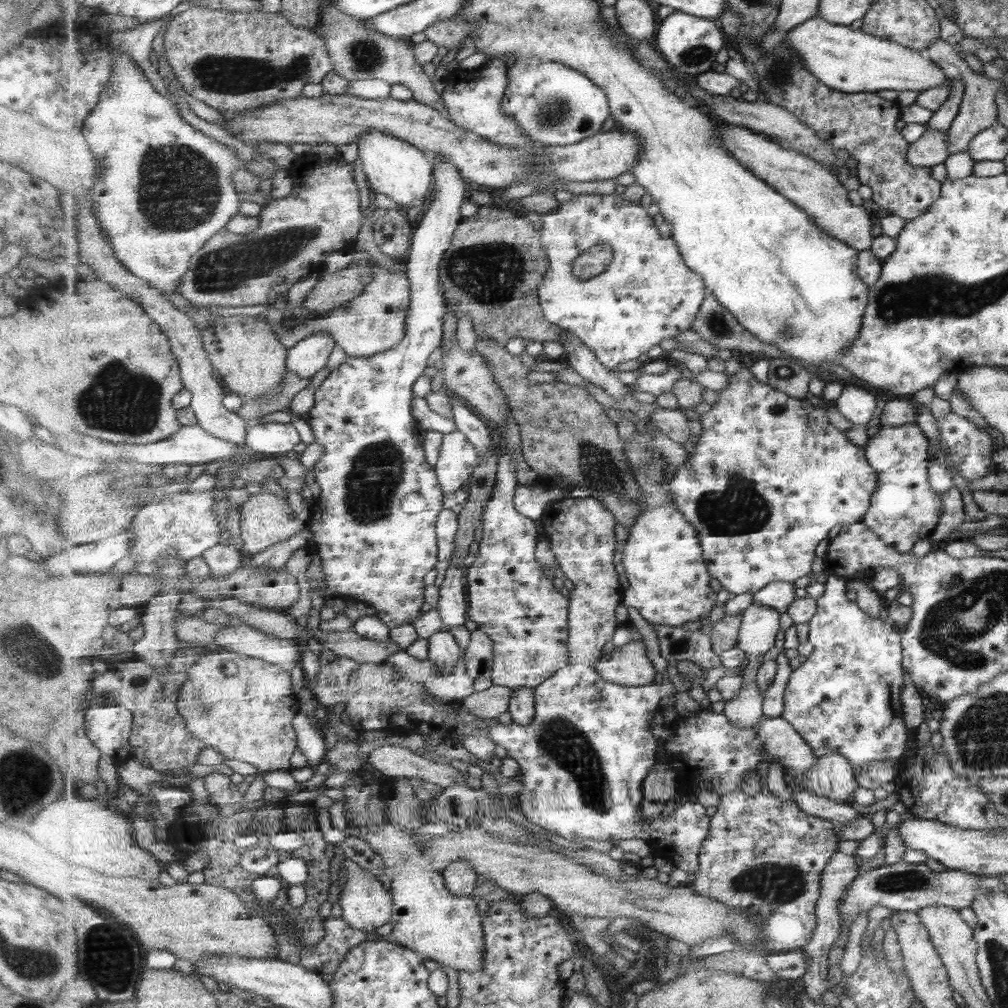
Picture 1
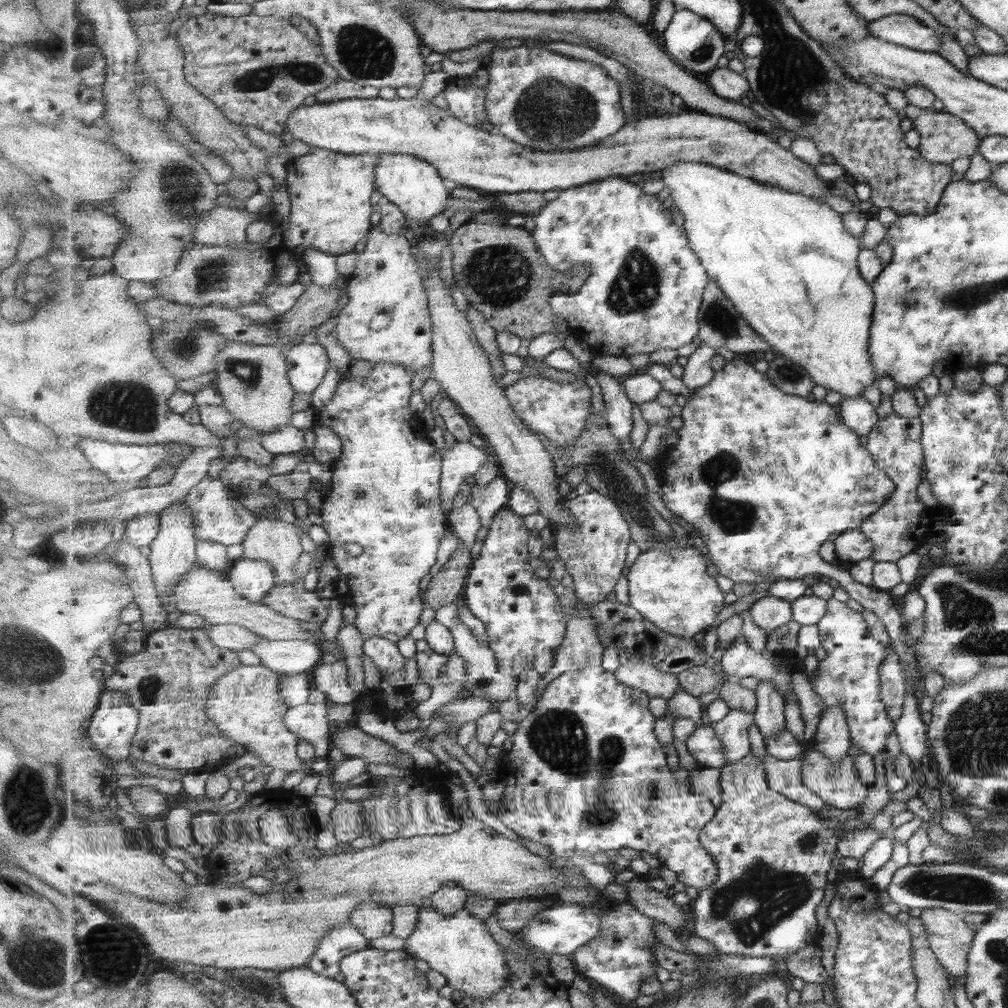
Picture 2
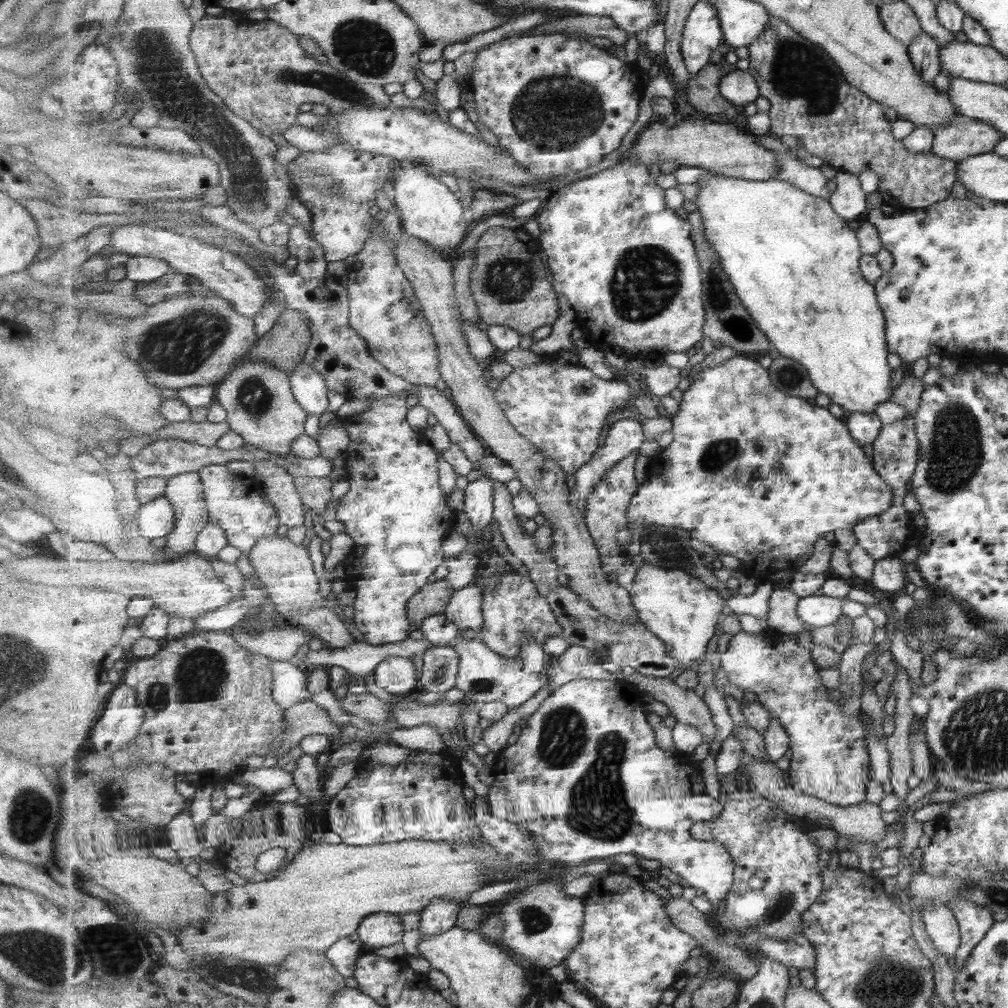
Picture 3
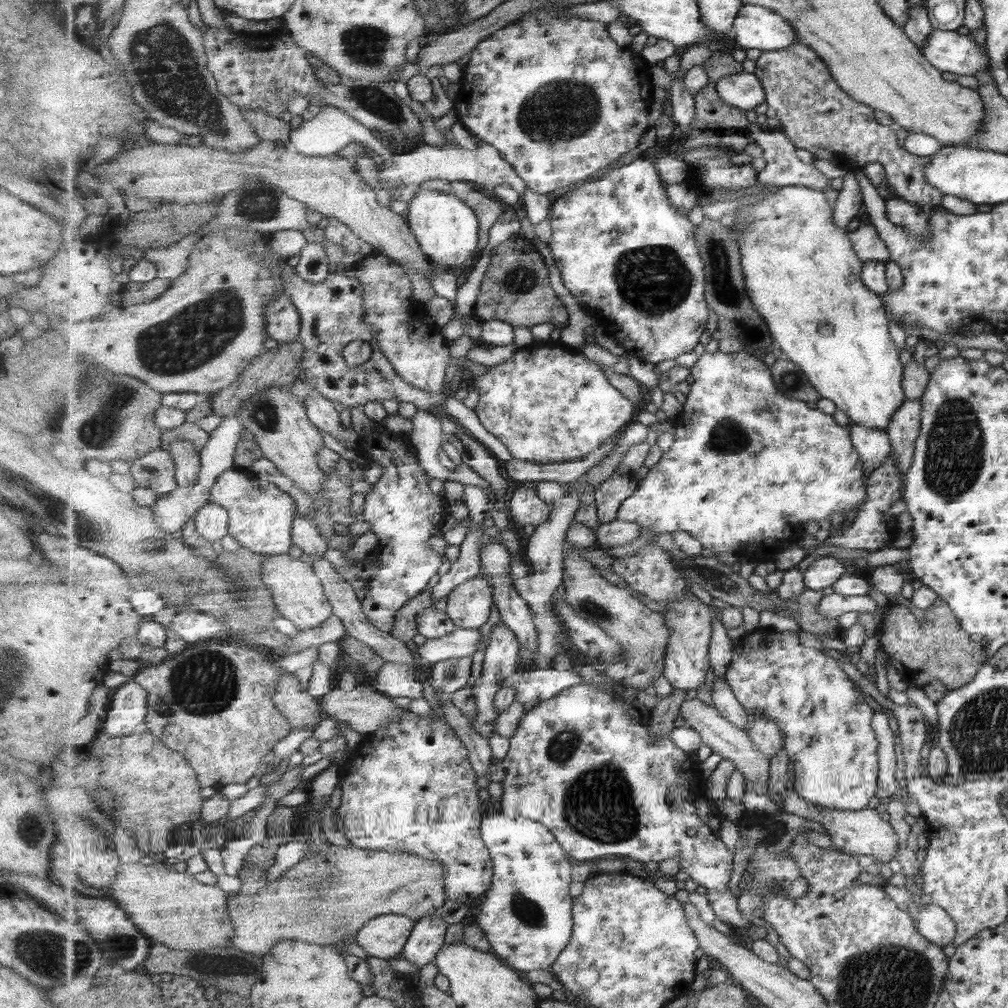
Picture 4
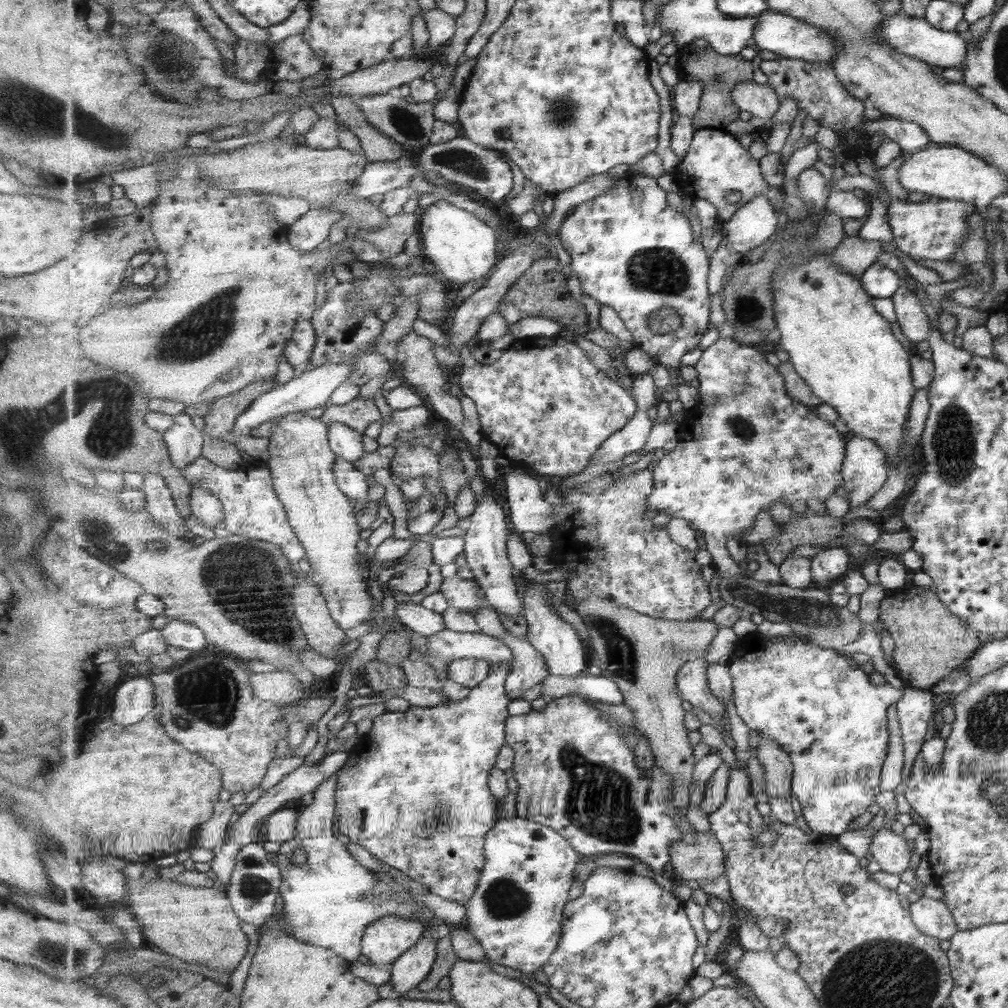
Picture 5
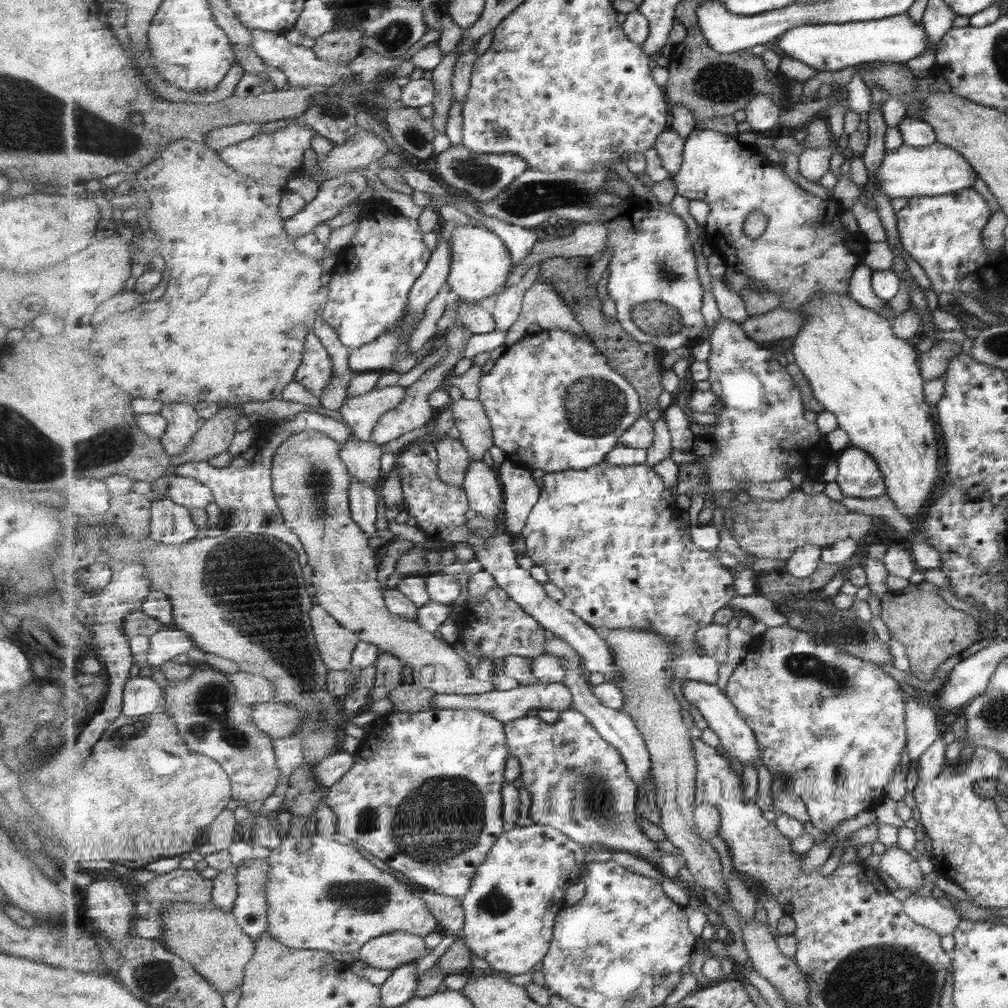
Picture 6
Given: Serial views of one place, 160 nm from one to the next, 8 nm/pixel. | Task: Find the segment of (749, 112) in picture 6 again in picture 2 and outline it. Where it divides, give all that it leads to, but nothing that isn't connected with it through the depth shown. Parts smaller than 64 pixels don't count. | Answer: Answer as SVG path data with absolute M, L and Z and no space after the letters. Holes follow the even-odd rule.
M728 66L710 72L709 86L721 98L731 102L740 102L747 92L751 92L751 84L745 74L739 74Z

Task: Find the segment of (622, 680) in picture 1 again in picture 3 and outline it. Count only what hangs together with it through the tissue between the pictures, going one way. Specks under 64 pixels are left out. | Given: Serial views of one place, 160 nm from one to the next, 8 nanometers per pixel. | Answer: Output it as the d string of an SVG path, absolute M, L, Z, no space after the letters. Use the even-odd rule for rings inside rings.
M633 673L628 677L624 678L629 683L634 685L637 689L641 691L647 691L652 695L654 700L661 701L670 710L671 716L675 717L679 722L687 723L693 725L703 734L703 741L705 743L711 744L712 738L717 736L717 728L713 724L713 716L711 716L711 710L709 706L703 701L703 697L697 696L693 689L686 689L679 686L676 680L671 680L667 677L654 677L647 676L641 673Z

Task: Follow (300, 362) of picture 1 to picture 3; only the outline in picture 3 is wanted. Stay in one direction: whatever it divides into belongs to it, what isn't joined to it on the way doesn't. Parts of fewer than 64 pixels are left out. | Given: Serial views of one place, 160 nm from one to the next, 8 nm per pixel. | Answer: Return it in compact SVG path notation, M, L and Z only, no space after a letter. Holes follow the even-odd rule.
M303 362L296 368L296 371L292 372L290 381L296 399L309 414L320 416L327 410L329 406L328 384L316 368L311 368Z

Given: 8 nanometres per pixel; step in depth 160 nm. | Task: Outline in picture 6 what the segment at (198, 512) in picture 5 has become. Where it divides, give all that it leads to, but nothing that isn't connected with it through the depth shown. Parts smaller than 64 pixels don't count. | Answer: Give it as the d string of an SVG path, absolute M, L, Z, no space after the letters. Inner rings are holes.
M175 475L169 484L169 496L176 504L191 509L205 509L211 502L216 503L213 492L206 484L197 480Z

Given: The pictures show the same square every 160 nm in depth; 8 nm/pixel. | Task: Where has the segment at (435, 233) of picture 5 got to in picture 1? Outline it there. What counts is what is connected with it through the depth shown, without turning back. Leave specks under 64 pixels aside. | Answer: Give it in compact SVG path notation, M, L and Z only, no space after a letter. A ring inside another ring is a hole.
M375 129L363 133L358 142L357 161L362 164L367 182L375 193L384 194L403 206L427 205L430 198L425 199L425 194L429 186L433 189L435 165L417 145Z

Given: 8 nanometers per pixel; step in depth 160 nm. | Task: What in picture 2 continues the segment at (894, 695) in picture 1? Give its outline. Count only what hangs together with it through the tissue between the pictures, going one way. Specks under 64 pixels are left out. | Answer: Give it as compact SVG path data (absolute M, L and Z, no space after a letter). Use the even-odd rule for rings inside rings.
M835 598L828 600L826 615L815 625L816 628L819 630L818 643L826 651L826 657L819 660L809 682L812 690L822 698L821 718L825 711L843 707L852 744L871 757L879 752L884 754L885 740L892 730L895 731L895 722L889 720L879 698L879 667L886 655L884 644L871 635L868 621L860 612L851 608L848 602L839 602Z

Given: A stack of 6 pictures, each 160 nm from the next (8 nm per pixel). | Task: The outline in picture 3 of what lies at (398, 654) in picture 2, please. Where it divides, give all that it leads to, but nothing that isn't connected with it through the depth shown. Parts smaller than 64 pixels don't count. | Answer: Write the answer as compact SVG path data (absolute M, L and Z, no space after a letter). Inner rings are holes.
M387 657L374 674L376 686L396 697L411 695L419 688L415 663L410 658Z

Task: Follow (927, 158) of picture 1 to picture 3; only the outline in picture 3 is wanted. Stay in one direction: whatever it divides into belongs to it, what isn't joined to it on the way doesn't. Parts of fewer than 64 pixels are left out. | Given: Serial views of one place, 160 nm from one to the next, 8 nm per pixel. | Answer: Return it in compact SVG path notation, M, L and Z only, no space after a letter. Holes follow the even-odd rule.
M953 115L932 133L929 151L952 161L992 152L995 143L1003 137L992 126L961 115Z

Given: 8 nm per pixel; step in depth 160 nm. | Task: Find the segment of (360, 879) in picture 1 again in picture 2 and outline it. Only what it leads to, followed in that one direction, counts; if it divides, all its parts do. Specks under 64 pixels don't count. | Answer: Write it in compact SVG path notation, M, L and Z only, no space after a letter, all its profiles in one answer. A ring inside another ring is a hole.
M368 900L353 909L351 923L369 940L387 936L393 932L393 908Z

